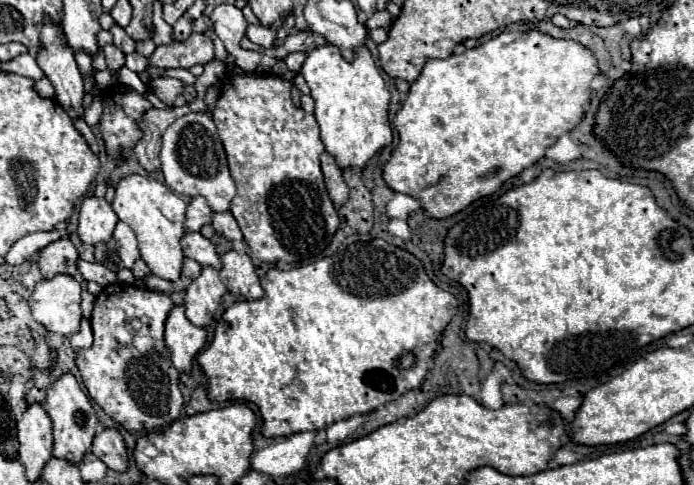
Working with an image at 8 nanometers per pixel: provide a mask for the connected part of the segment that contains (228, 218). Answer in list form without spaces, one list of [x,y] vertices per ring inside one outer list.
[[[226,211],[226,213],[214,213],[212,225],[214,225],[216,233],[224,235],[226,239],[232,239],[232,241],[242,239],[242,231],[240,231],[240,227],[238,227],[238,223],[236,223],[236,219],[234,219],[234,215],[230,211]]]

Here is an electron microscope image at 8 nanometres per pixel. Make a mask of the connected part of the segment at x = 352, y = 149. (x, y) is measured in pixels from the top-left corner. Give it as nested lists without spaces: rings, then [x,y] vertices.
[[[334,45],[316,47],[308,53],[302,65],[302,75],[316,103],[314,117],[320,125],[320,137],[326,151],[334,155],[342,169],[364,167],[378,149],[392,143],[392,129],[388,121],[390,93],[366,45],[356,47],[356,57],[352,61],[346,61],[342,51]]]

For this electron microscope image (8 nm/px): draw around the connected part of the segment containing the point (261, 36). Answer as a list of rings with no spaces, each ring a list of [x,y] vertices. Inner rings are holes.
[[[248,25],[246,37],[252,43],[258,43],[262,47],[272,47],[274,37],[276,37],[276,31],[272,27],[264,27],[264,25]]]

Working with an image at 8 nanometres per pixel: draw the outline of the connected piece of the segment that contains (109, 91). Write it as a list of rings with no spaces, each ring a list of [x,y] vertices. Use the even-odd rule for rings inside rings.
[[[110,85],[100,93],[100,97],[104,103],[104,111],[100,117],[100,133],[106,143],[106,153],[114,159],[124,159],[124,153],[132,151],[138,139],[142,139],[142,129],[138,127],[138,121],[148,109],[152,109],[152,103],[146,99],[146,95],[140,95],[126,85]]]

